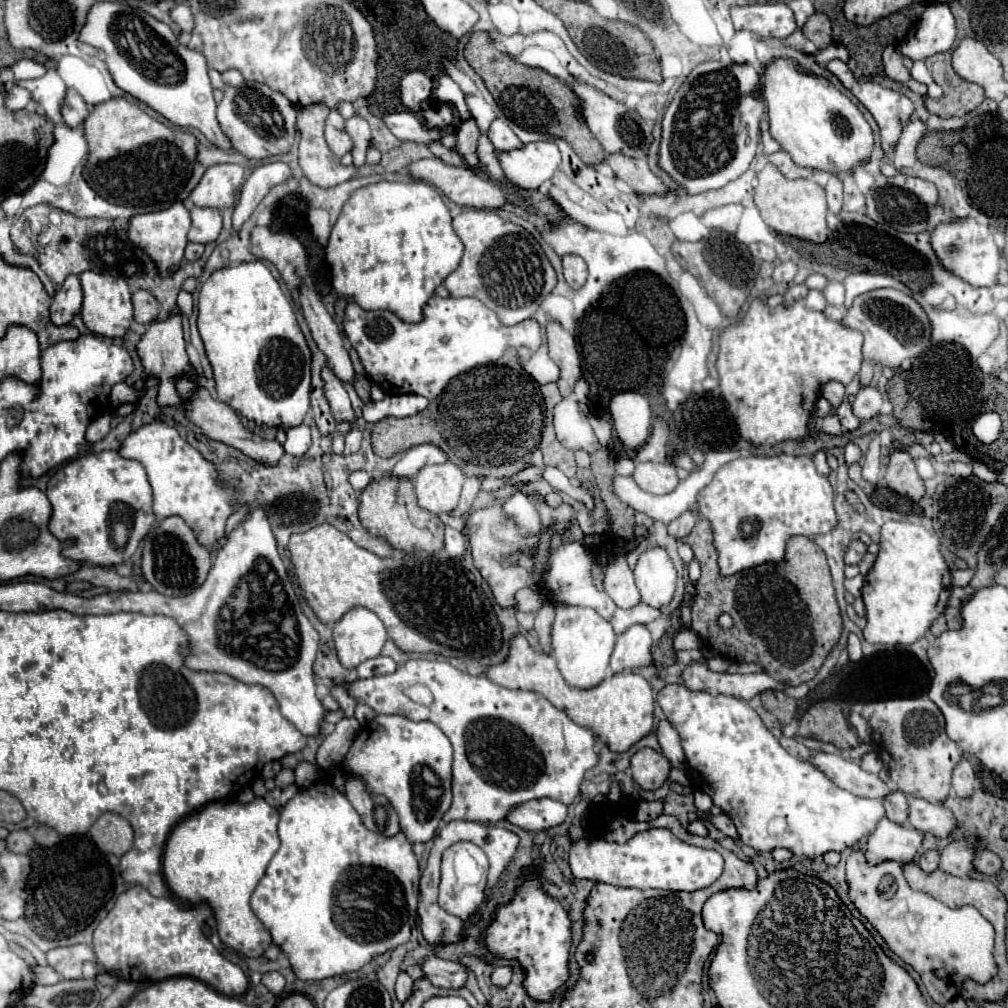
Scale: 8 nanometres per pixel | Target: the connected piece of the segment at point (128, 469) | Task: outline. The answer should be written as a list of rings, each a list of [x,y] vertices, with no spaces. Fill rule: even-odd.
[[[116,450],[86,454],[64,464],[48,480],[46,496],[54,510],[52,520],[50,520],[50,532],[60,540],[68,540],[68,538],[76,540],[76,544],[66,548],[64,554],[78,562],[90,562],[96,566],[116,566],[128,560],[136,552],[140,540],[148,534],[154,522],[152,490],[150,490],[150,482],[146,478],[142,464],[122,458]],[[114,502],[128,502],[128,506],[134,510],[132,530],[130,530],[126,546],[122,548],[116,548],[114,538],[112,538],[112,528],[110,528],[112,526],[110,506]]]

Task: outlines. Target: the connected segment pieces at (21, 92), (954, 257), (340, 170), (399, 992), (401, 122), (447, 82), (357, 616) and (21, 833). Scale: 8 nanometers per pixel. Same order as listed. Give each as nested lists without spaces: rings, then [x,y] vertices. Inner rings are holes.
[[[14,86],[12,92],[6,94],[6,108],[8,110],[24,110],[30,104],[30,100],[32,100],[32,96],[26,88]]]
[[[966,218],[960,222],[956,220],[950,224],[940,224],[932,232],[932,248],[942,260],[942,264],[950,272],[966,280],[968,284],[972,286],[994,286],[996,284],[998,270],[1000,270],[1000,254],[998,254],[998,246],[988,226],[982,226],[972,218]]]
[[[312,104],[312,106],[298,108],[298,130],[300,130],[300,138],[302,138],[300,140],[300,168],[312,184],[322,186],[322,188],[330,188],[340,182],[346,182],[356,174],[356,168],[342,166],[340,158],[336,154],[332,154],[332,150],[324,142],[324,122],[326,122],[328,114],[330,114],[330,108],[324,104]]]
[[[400,970],[398,982],[396,982],[396,996],[400,1002],[404,1002],[404,1000],[408,1000],[410,994],[412,994],[412,978],[406,970]]]
[[[392,112],[384,116],[386,126],[390,128],[390,132],[406,142],[416,142],[416,144],[424,144],[428,146],[430,142],[440,140],[440,130],[428,130],[420,118],[414,112]]]
[[[446,74],[440,76],[438,88],[436,88],[436,96],[438,96],[440,102],[454,104],[462,120],[470,120],[470,112],[468,112],[468,106],[464,102],[464,94],[462,94],[462,90],[458,88],[458,84],[450,76],[446,76]]]
[[[352,608],[334,624],[336,654],[344,668],[358,668],[364,660],[376,658],[386,640],[382,620],[368,608]]]
[[[16,830],[16,832],[10,832],[10,836],[6,838],[8,842],[8,850],[16,852],[16,854],[28,854],[34,846],[34,838],[28,830]]]

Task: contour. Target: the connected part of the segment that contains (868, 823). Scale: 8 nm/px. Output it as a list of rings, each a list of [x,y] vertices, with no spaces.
[[[668,684],[658,690],[656,702],[666,714],[668,722],[680,734],[688,774],[696,788],[706,792],[714,804],[722,808],[722,812],[734,822],[740,840],[758,852],[788,848],[804,858],[816,858],[830,850],[844,852],[854,848],[886,816],[880,800],[854,796],[848,790],[838,788],[822,770],[810,762],[788,754],[746,700],[722,694],[712,696],[708,692],[688,690],[682,684]]]

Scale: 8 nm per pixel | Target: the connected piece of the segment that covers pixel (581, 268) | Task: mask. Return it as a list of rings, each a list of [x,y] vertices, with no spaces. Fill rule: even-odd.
[[[568,254],[562,258],[562,266],[564,266],[564,278],[574,290],[578,290],[586,284],[588,272],[586,272],[586,262],[582,258]]]

